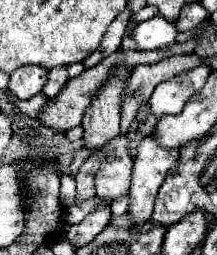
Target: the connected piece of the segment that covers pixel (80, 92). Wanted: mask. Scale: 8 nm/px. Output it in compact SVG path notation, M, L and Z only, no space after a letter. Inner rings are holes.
M191 38L191 40L183 42L183 44L173 44L173 46L167 46L167 48L153 50L153 52L135 52L135 50L123 50L123 52L121 52L121 50L117 50L115 54L105 56L105 58L103 58L99 64L95 64L93 68L87 68L87 70L85 70L83 74L79 74L77 78L71 78L55 98L49 98L49 100L47 100L45 108L39 112L39 122L41 122L41 126L47 126L47 128L51 128L51 130L55 130L55 132L65 132L65 130L69 130L69 128L73 128L73 126L79 126L85 108L89 106L89 102L91 102L93 94L97 92L97 88L101 88L101 84L109 78L113 66L117 66L117 64L121 64L121 62L123 62L125 66L129 66L129 68L139 66L139 64L155 64L155 62L165 60L165 58L169 58L169 56L191 54L191 52L195 50L195 44L197 44L197 40Z

